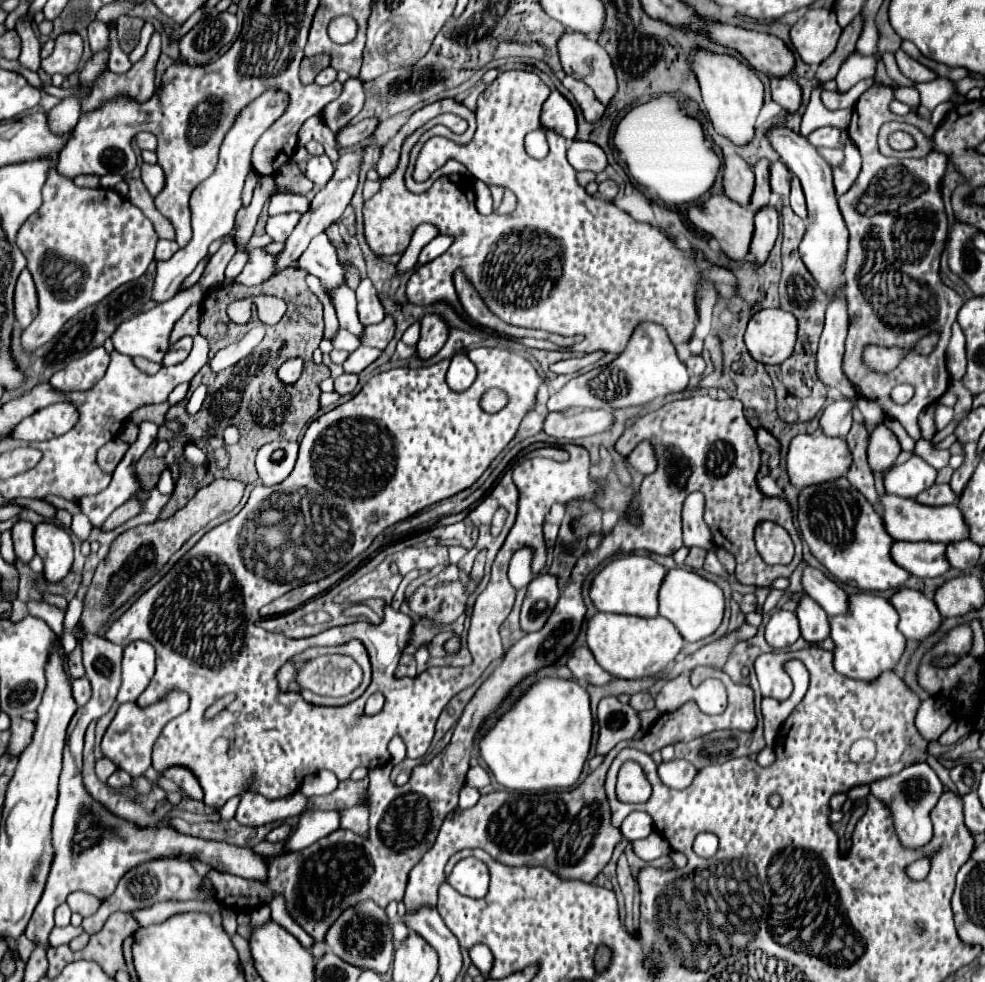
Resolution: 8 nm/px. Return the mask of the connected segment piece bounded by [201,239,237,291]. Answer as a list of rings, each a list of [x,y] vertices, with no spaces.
[[[225,239],[223,245],[219,247],[219,251],[211,257],[209,265],[205,267],[205,273],[201,277],[201,283],[203,283],[203,289],[209,291],[211,287],[217,287],[219,283],[223,283],[223,271],[227,267],[227,263],[231,261],[231,257],[237,253],[235,249],[235,241],[233,239]]]

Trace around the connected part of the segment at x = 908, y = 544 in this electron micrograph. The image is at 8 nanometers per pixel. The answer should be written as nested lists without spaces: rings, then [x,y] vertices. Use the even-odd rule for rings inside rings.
[[[895,541],[891,545],[891,559],[915,577],[939,577],[947,567],[943,559],[945,543],[931,541]]]

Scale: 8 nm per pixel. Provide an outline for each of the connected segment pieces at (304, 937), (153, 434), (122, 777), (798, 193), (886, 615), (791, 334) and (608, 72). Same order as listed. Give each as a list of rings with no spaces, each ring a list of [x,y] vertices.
[[[273,895],[267,905],[269,905],[269,909],[271,909],[271,919],[277,921],[281,927],[285,927],[305,949],[311,949],[313,939],[311,939],[311,937],[293,921],[293,917],[287,913],[285,897],[283,897],[283,895]]]
[[[145,421],[145,423],[141,423],[141,431],[139,431],[139,437],[137,437],[137,441],[129,447],[129,451],[127,451],[127,455],[121,459],[121,463],[117,465],[117,469],[115,469],[115,473],[113,473],[113,479],[111,479],[111,483],[109,483],[109,487],[107,489],[103,489],[101,493],[97,493],[97,495],[87,495],[87,497],[83,497],[83,499],[79,499],[79,507],[81,507],[81,513],[85,513],[87,517],[89,517],[89,521],[95,525],[95,527],[99,527],[117,507],[121,507],[125,501],[129,501],[129,499],[137,499],[137,501],[141,501],[141,503],[145,503],[147,499],[149,499],[149,493],[141,487],[141,483],[139,483],[139,479],[137,479],[137,473],[135,473],[135,463],[139,461],[139,457],[147,451],[147,447],[153,443],[157,439],[157,425],[155,423],[151,423],[151,421]]]
[[[117,769],[107,780],[107,784],[114,789],[130,786],[131,783],[131,776],[122,769]]]
[[[791,175],[791,209],[793,209],[801,219],[807,219],[807,207],[805,207],[801,183],[799,183],[799,179],[797,179],[795,175]]]
[[[871,593],[849,595],[849,599],[855,599],[849,607],[849,613],[835,615],[829,619],[829,637],[835,643],[833,667],[837,673],[847,675],[851,679],[875,679],[883,671],[891,671],[905,649],[905,637],[897,629],[899,615],[887,599]]]
[[[761,309],[747,325],[745,345],[751,357],[763,365],[787,359],[797,341],[797,319],[783,309]]]
[[[563,31],[557,41],[557,53],[567,75],[587,83],[603,105],[611,101],[617,91],[615,69],[607,51],[597,41],[577,31]]]

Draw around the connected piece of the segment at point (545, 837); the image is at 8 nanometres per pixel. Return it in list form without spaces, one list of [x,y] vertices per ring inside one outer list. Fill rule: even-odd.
[[[607,753],[603,763],[591,771],[583,783],[571,791],[539,791],[539,793],[519,793],[519,791],[493,791],[483,795],[471,809],[455,809],[445,817],[433,847],[423,855],[423,859],[413,867],[405,891],[407,911],[421,905],[437,903],[437,889],[445,881],[445,863],[449,857],[461,849],[485,849],[491,857],[505,865],[541,865],[559,877],[571,877],[581,881],[593,881],[601,869],[609,863],[615,845],[621,841],[621,831],[611,825],[609,803],[605,799],[603,781],[605,773],[615,755]],[[585,807],[593,807],[595,821],[579,821]]]

